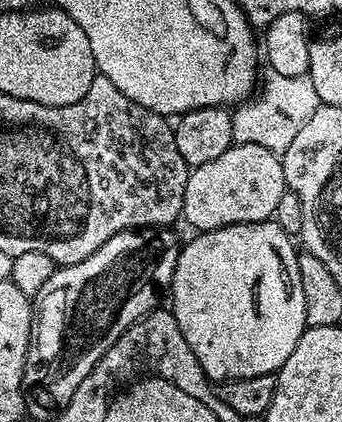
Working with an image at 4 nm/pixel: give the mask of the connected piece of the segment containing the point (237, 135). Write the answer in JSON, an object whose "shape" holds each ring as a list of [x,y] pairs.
{"shape":[[[266,65],[261,68],[260,79],[263,79],[262,87],[260,89],[259,86],[257,95],[233,110],[233,142],[262,145],[263,148],[282,155],[294,141],[295,134],[314,117],[314,113],[322,104],[318,93],[315,92],[314,81],[308,75],[283,76],[282,73],[275,72],[273,67]]]}

